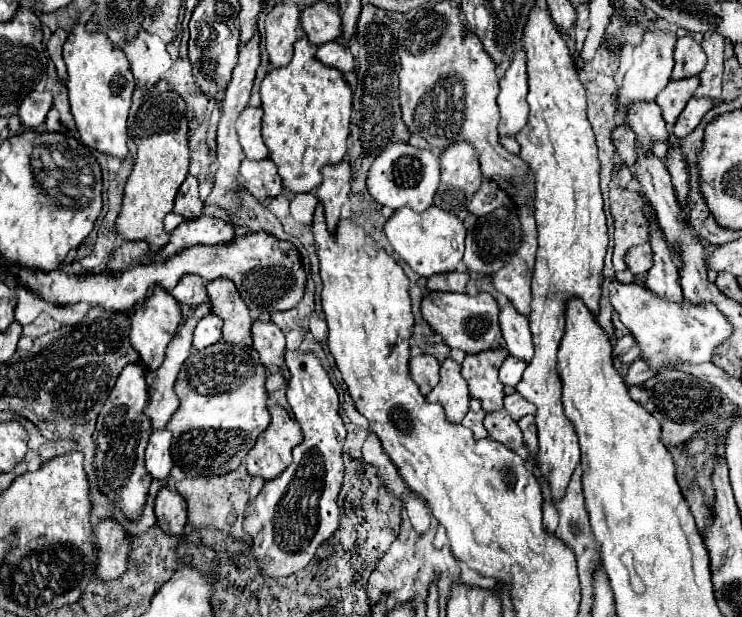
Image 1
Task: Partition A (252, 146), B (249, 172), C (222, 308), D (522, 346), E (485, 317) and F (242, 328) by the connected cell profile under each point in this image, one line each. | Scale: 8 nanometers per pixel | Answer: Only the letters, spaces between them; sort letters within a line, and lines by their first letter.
A
B
C F
D
E

